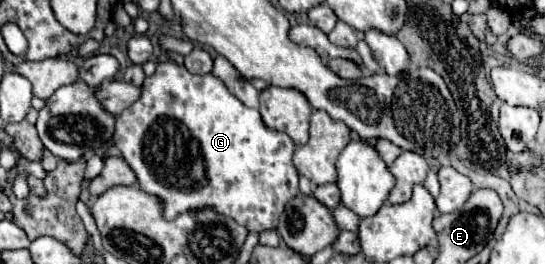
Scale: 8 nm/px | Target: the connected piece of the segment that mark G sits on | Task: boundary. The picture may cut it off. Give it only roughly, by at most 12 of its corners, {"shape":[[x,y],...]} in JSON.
{"shape":[[157,63],[113,141],[165,219],[275,229],[291,137]]}

